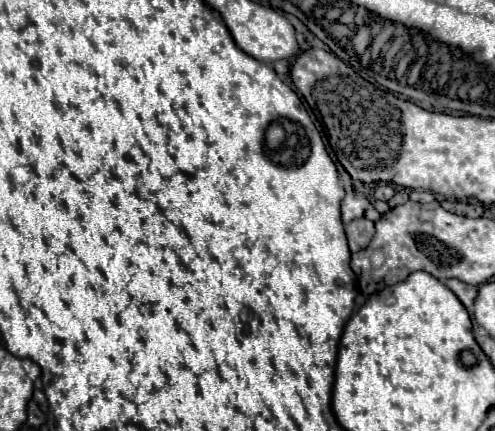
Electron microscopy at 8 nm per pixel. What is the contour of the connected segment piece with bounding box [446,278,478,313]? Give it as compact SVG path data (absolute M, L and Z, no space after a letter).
M448 278L446 280L446 286L458 294L459 300L464 304L467 311L471 313L474 308L474 301L477 296L478 288L476 286L470 286L462 280L456 280L456 278Z

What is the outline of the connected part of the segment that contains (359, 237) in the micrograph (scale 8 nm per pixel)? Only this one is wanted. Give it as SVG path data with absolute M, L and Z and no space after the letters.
M366 218L350 222L350 224L346 224L346 236L348 236L348 244L350 244L352 252L364 250L374 236L374 222L370 222Z

